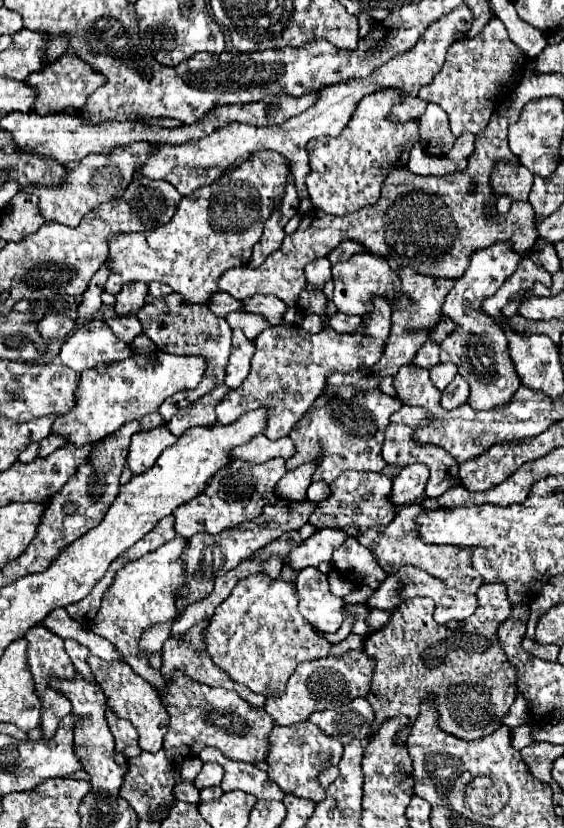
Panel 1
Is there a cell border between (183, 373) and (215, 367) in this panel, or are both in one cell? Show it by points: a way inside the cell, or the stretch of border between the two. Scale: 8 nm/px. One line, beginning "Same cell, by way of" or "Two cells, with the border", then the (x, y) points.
Two cells, with the border (158, 350), (173, 355), (200, 356), (206, 363), (199, 386), (191, 390), (175, 393), (175, 395), (169, 397), (159, 407), (158, 412)

